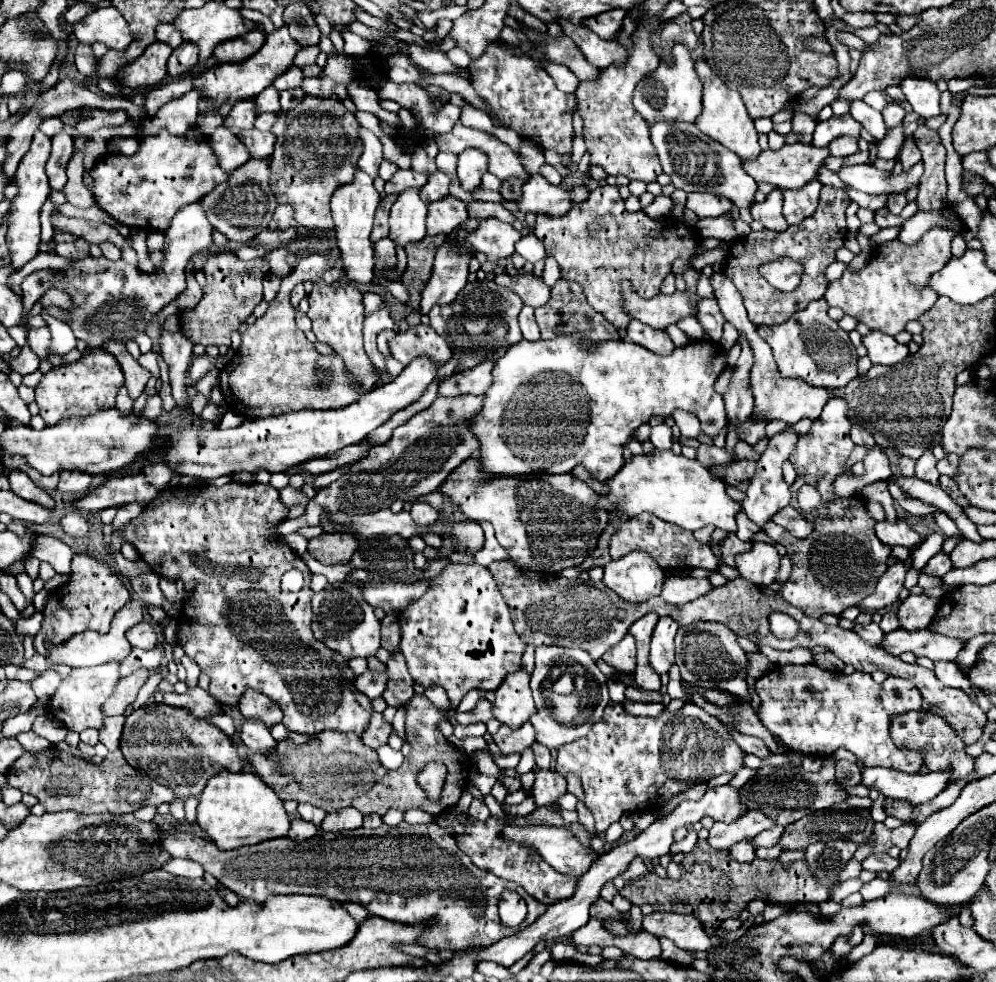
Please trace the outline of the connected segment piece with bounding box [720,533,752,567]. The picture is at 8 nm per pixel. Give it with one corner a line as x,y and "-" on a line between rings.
732,533
720,543
720,553
722,553
722,563
734,567
734,555
742,551
750,551
752,543
750,541
738,541
738,537

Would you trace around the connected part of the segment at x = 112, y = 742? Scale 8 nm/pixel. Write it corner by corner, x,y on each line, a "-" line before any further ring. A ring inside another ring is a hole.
124,715
118,717
106,717
106,723
100,727
100,743
108,747
108,751
116,751
122,735
122,725
124,725

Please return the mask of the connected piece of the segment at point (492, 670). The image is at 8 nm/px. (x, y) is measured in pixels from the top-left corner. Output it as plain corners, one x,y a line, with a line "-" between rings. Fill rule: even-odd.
446,565
446,569
432,579
430,591
422,595
418,601
410,603
398,615
398,623
402,627
400,651
406,657
412,679
416,683
422,683
424,687
444,687
454,707
470,689
494,691
498,683
504,679
504,675
518,669
518,663
526,649
524,641
518,637
514,629
510,609
502,599
502,593
498,591
492,573
482,565

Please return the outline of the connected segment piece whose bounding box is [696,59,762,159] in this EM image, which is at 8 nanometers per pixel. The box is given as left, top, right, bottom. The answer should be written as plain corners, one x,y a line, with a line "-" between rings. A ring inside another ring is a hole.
704,59
696,61
696,73
704,83
704,95
702,95
702,113
696,119
698,129
704,135
710,135
714,141
722,143
730,151
738,153
740,159
756,159
760,155
760,145
758,145
758,131
754,129
754,121
746,113
746,107
740,99
740,95
730,89
710,67

